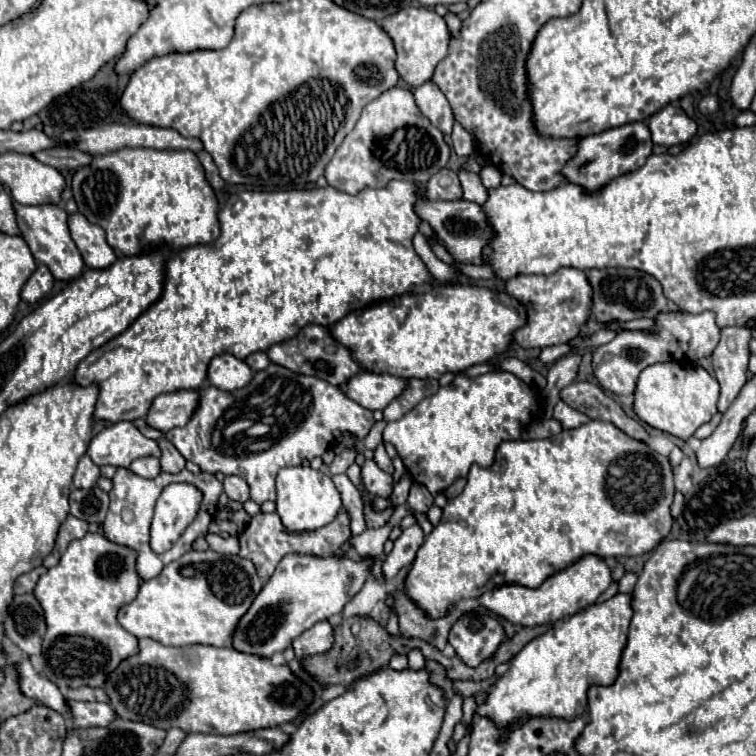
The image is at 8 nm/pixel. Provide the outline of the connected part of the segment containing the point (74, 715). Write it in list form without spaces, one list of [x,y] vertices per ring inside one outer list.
[[[68,701],[72,727],[102,727],[114,719],[114,711],[108,703],[82,703]]]

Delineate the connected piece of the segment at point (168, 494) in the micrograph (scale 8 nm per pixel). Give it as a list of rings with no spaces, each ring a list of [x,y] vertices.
[[[168,485],[156,501],[154,521],[150,527],[150,547],[156,553],[168,551],[184,533],[188,523],[198,513],[200,491],[192,485]]]

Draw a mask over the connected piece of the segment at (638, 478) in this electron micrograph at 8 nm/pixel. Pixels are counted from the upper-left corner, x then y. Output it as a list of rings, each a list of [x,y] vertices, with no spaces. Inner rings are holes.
[[[588,421],[586,425],[578,427],[578,429],[570,429],[570,431],[562,431],[552,439],[540,439],[540,441],[504,441],[498,449],[496,449],[496,459],[490,467],[480,467],[480,465],[472,465],[470,473],[468,473],[468,483],[464,487],[464,491],[456,497],[450,499],[448,505],[444,507],[444,515],[440,519],[440,523],[432,529],[430,535],[426,535],[424,543],[420,545],[416,559],[410,567],[410,571],[406,573],[404,579],[404,591],[408,595],[408,599],[424,611],[426,617],[430,619],[440,619],[444,615],[450,613],[450,609],[462,601],[462,599],[476,599],[482,593],[490,591],[492,587],[498,589],[502,585],[522,585],[528,589],[534,589],[538,585],[542,585],[542,581],[558,571],[562,571],[564,567],[572,565],[574,561],[578,561],[582,555],[598,555],[602,559],[608,557],[632,557],[632,555],[644,555],[648,551],[652,551],[672,529],[672,515],[670,515],[670,507],[672,507],[672,495],[674,495],[674,481],[672,481],[672,467],[668,463],[668,457],[658,455],[656,451],[652,451],[646,443],[634,441],[630,437],[626,437],[618,427],[614,427],[612,423],[606,421]]]

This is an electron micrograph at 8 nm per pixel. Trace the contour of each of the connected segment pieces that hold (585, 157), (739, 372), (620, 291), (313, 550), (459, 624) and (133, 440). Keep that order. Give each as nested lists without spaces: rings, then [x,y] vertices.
[[[638,121],[638,123],[628,123],[622,127],[606,129],[598,135],[588,135],[582,137],[578,143],[578,153],[574,161],[568,161],[566,169],[562,173],[570,183],[576,185],[586,185],[586,189],[598,189],[598,185],[606,185],[610,177],[618,177],[618,173],[630,173],[630,169],[638,169],[646,163],[646,157],[652,153],[652,139],[648,125]]]
[[[724,327],[722,339],[712,353],[714,373],[720,383],[718,411],[724,413],[744,387],[750,359],[750,329],[748,327]]]
[[[590,269],[588,279],[594,289],[592,315],[596,315],[600,323],[612,323],[612,321],[624,323],[642,317],[652,319],[654,313],[678,309],[678,305],[674,305],[670,299],[664,297],[660,283],[652,275],[642,273],[638,269]]]
[[[344,509],[338,513],[338,517],[332,523],[328,523],[316,531],[310,531],[310,533],[288,531],[282,525],[278,513],[268,513],[268,515],[258,513],[252,517],[252,521],[246,525],[246,529],[240,533],[240,557],[254,561],[258,575],[262,579],[270,579],[276,565],[280,563],[280,559],[288,553],[308,553],[308,555],[322,555],[322,557],[334,555],[338,551],[338,547],[348,541],[348,529],[350,529],[350,515]]]
[[[468,613],[452,625],[448,643],[468,667],[478,667],[498,651],[504,639],[504,627],[496,617],[488,613]]]
[[[130,421],[114,423],[102,429],[88,445],[90,459],[100,465],[128,467],[138,457],[160,457],[162,451],[154,439],[144,437]]]

